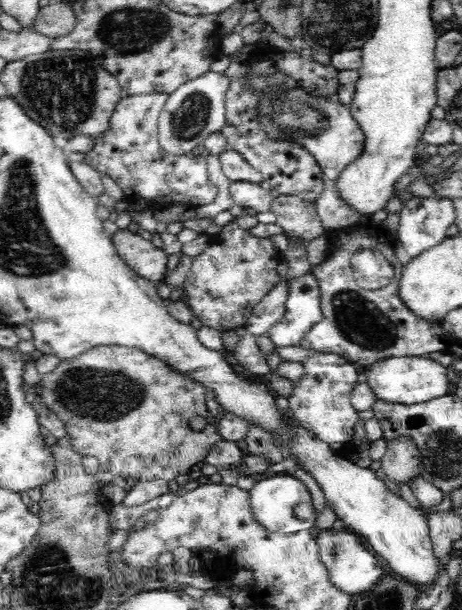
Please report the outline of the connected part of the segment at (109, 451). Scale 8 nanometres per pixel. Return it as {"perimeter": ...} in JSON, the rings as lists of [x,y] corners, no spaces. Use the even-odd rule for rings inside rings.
{"perimeter":[[[101,345],[100,347],[93,347],[85,354],[79,355],[74,359],[62,360],[53,371],[42,375],[40,380],[41,393],[38,400],[42,401],[45,407],[55,415],[61,422],[65,423],[66,435],[69,436],[69,441],[73,444],[73,450],[78,454],[95,456],[100,461],[100,469],[102,471],[110,471],[113,476],[121,476],[124,478],[133,477],[138,482],[146,482],[154,479],[162,479],[168,482],[170,479],[175,479],[177,475],[189,473],[192,466],[199,461],[204,461],[207,457],[209,449],[217,441],[221,441],[221,434],[218,432],[218,417],[213,417],[207,409],[205,402],[205,395],[207,390],[201,382],[193,381],[193,378],[185,377],[185,374],[177,373],[177,370],[169,369],[165,363],[155,359],[151,355],[140,351],[133,347],[124,347],[117,345]],[[201,416],[208,422],[203,431],[193,431],[189,427],[189,421],[193,417]]]}

